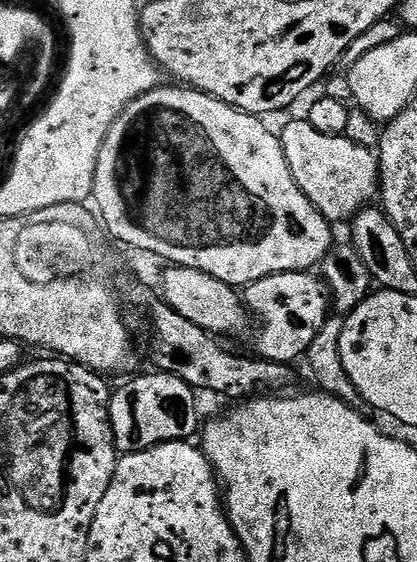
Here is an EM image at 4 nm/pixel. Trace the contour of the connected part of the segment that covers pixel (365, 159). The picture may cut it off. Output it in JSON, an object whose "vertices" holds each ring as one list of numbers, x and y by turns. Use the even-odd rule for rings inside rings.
{"vertices":[[306,118,289,121,278,137,297,186,328,222,350,221,374,201,371,200,374,196,376,199,381,183,379,158,372,149,358,145,345,135,321,134,321,130,313,130]]}

